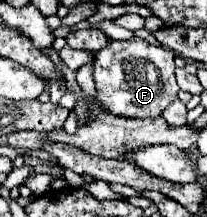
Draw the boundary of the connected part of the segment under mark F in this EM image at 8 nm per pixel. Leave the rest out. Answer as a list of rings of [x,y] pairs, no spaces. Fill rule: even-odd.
[[[142,39],[110,41],[96,53],[94,59],[96,99],[106,111],[120,117],[158,117],[178,97],[174,77],[174,53],[160,45],[150,45]],[[126,65],[126,71],[124,71]]]

